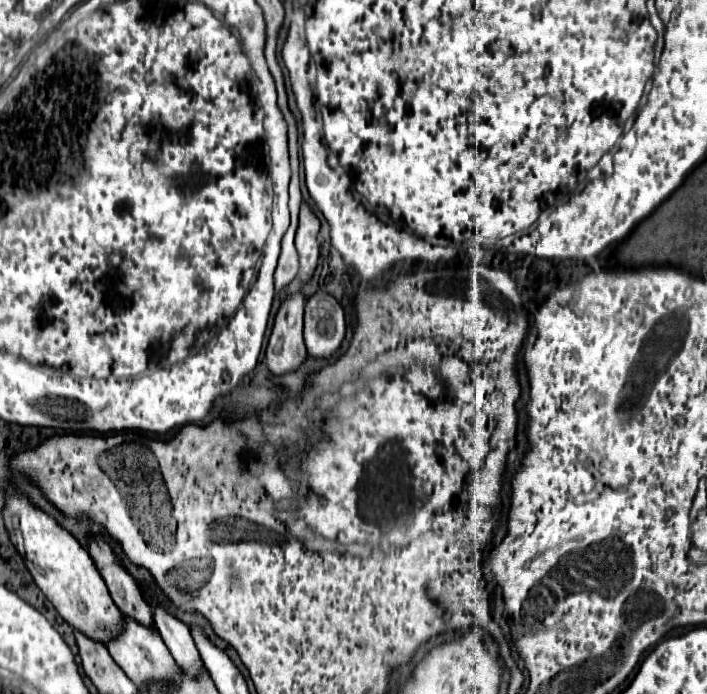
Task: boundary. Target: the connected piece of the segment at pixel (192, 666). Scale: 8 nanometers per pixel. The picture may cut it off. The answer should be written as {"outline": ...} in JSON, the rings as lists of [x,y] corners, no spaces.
{"outline":[[[152,606],[152,612],[154,612],[154,622],[158,624],[158,632],[164,644],[170,648],[170,654],[174,656],[176,664],[188,676],[198,676],[202,670],[206,670],[200,652],[194,644],[194,638],[190,636],[190,630],[166,608]]]}

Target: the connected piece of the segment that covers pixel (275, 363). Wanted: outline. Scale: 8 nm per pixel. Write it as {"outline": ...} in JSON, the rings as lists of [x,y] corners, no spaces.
{"outline":[[[290,294],[278,314],[266,348],[266,362],[272,374],[284,374],[302,364],[306,358],[306,346],[302,338],[302,316],[304,316],[304,294]]]}

